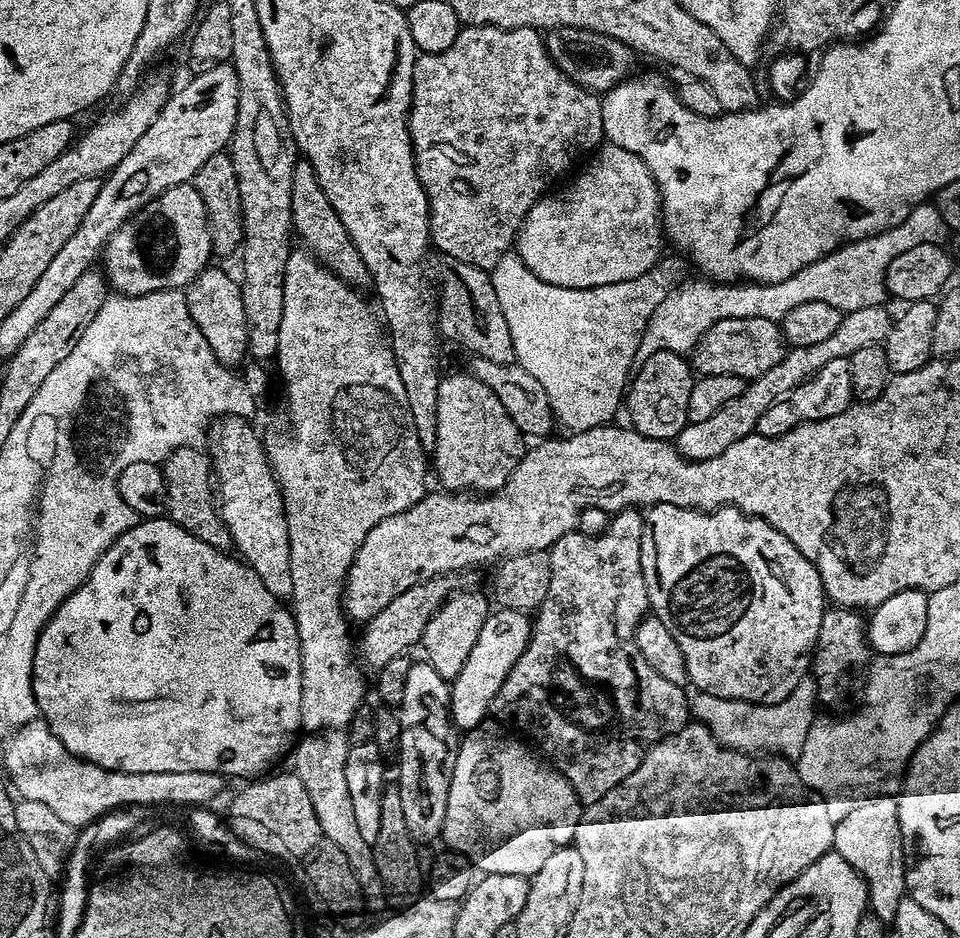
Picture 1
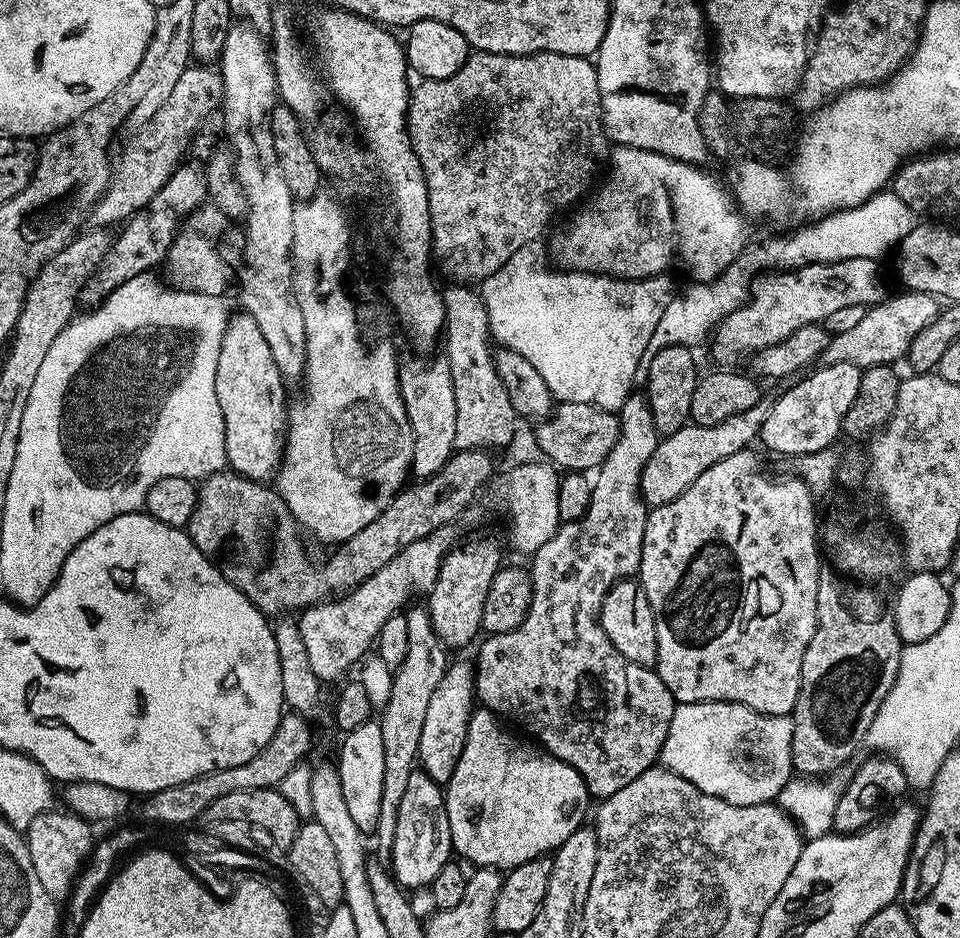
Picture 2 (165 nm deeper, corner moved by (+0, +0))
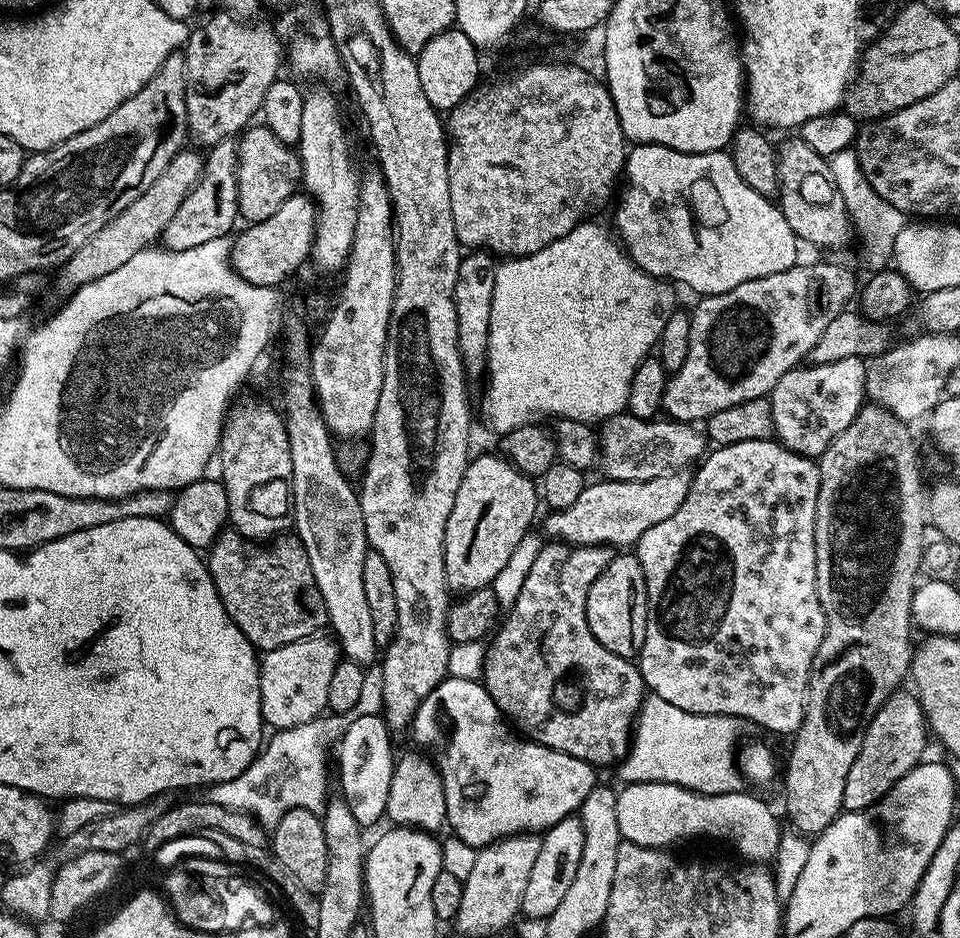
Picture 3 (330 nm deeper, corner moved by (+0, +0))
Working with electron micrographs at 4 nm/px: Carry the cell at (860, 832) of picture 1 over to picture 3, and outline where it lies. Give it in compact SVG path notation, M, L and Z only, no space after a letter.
M897 690L885 700L884 705L864 729L862 746L850 774L846 774L846 790L842 790L843 811L861 812L876 804L907 774L915 764L925 759L924 747L930 741L930 729L924 719L924 709L915 695L907 696Z

